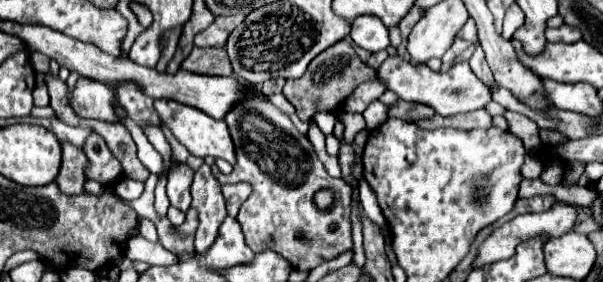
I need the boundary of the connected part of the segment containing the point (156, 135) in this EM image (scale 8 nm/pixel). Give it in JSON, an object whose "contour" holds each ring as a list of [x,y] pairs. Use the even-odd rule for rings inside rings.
{"contour":[[[146,125],[146,127],[144,127],[144,133],[146,133],[148,141],[154,145],[154,149],[156,149],[158,153],[162,153],[164,163],[166,163],[166,167],[168,167],[168,165],[170,165],[170,155],[172,155],[172,151],[170,151],[170,145],[168,145],[164,133],[162,133],[162,127],[160,127],[160,125]]]}

